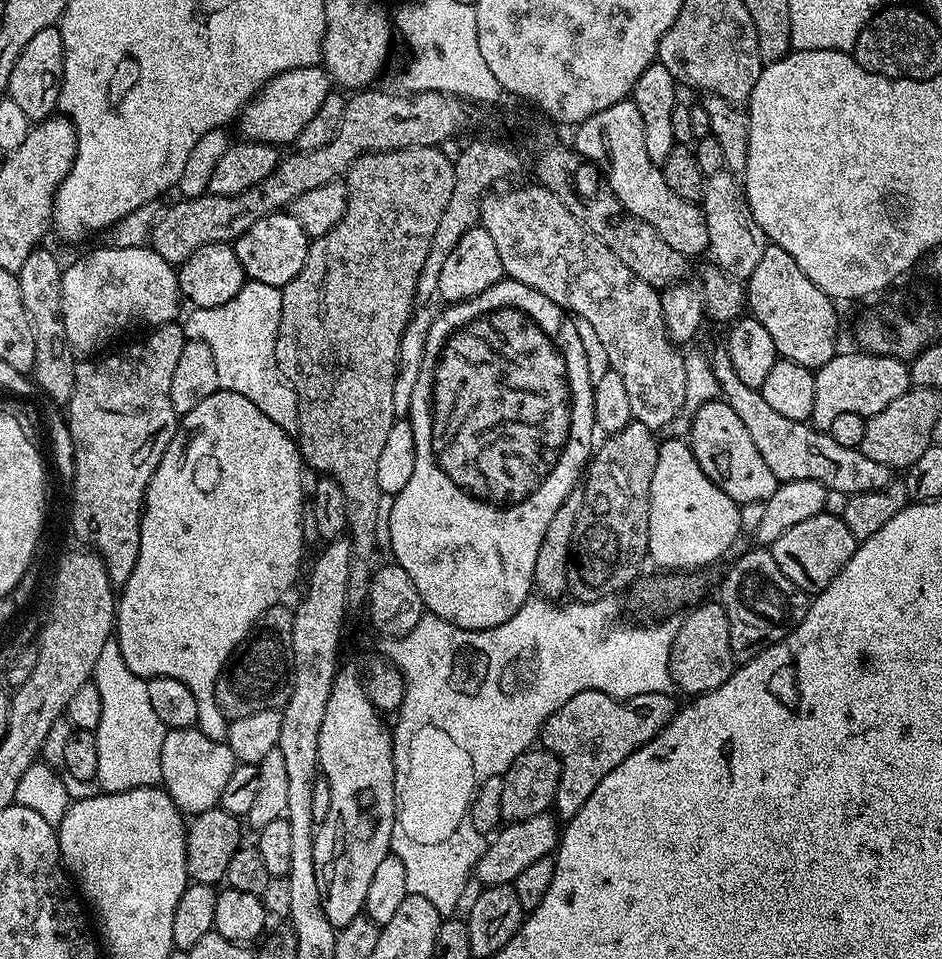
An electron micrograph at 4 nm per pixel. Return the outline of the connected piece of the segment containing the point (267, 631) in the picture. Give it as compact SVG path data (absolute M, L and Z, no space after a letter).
M291 607L268 608L256 620L251 632L232 652L228 663L219 669L216 680L216 700L228 718L258 714L262 710L280 710L292 693L294 638L292 637Z

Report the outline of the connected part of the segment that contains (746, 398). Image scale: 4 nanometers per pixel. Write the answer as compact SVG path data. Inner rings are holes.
M720 346L720 349L710 356L710 363L714 378L718 380L720 396L724 403L730 406L730 410L734 410L738 418L742 418L742 426L750 430L750 438L754 438L758 452L770 466L777 481L813 480L822 482L828 489L847 494L869 492L888 484L889 468L874 462L874 458L866 458L866 454L862 454L859 448L841 446L839 442L834 442L834 438L828 435L827 431L804 422L782 418L782 414L772 409L757 389L746 386L746 382L738 378L730 362L727 347Z

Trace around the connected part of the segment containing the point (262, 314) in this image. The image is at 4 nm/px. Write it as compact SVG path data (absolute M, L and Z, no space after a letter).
M248 280L242 290L222 306L213 308L193 307L186 323L188 340L200 340L214 354L214 366L218 370L220 388L238 392L253 402L272 400L266 407L272 417L286 433L299 429L298 398L294 386L283 379L276 361L276 335L278 322L282 318L282 294L280 289Z

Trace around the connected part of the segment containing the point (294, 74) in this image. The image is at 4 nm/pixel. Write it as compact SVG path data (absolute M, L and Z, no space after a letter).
M292 68L291 71L284 72L271 81L266 90L268 94L261 95L251 105L252 124L260 132L266 131L267 128L276 132L277 141L275 140L275 143L277 145L291 145L302 130L302 126L306 126L306 122L310 122L310 118L314 118L314 114L318 114L318 106L322 106L322 102L326 102L326 98L332 91L334 91L334 80L327 69Z

